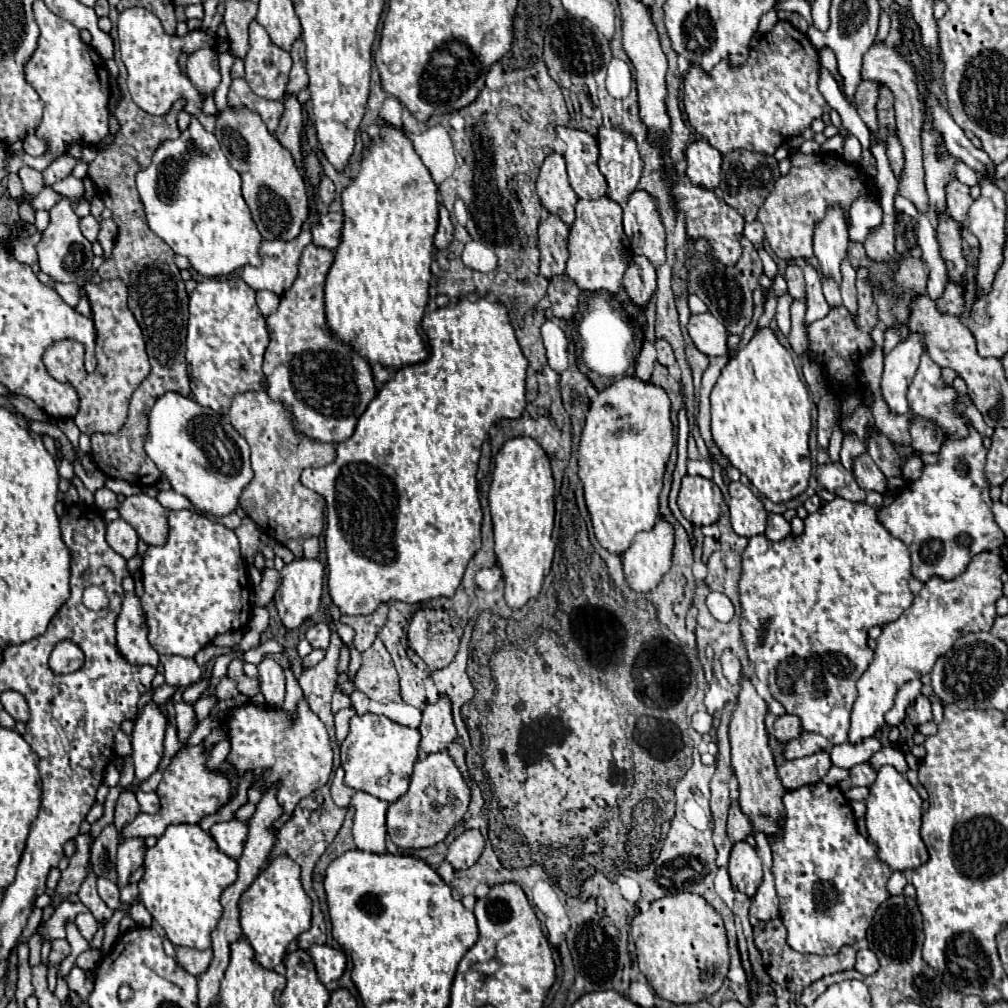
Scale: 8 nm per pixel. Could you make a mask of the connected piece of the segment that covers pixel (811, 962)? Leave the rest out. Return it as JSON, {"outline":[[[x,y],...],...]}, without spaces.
{"outline":[[[770,919],[766,923],[766,929],[758,931],[756,933],[756,947],[760,949],[762,953],[762,961],[764,961],[764,967],[768,971],[768,975],[780,983],[782,987],[784,985],[792,991],[792,993],[802,993],[810,983],[814,983],[816,979],[824,977],[826,975],[832,975],[832,973],[838,973],[838,971],[846,971],[846,969],[852,969],[854,967],[854,959],[856,959],[856,949],[852,945],[844,945],[840,949],[840,953],[832,955],[832,957],[820,957],[820,955],[810,955],[810,953],[798,953],[794,949],[790,949],[790,945],[786,943],[786,927],[782,923],[782,919]]]}

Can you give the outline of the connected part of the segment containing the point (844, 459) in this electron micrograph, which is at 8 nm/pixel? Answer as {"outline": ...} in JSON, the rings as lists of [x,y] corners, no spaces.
{"outline":[[[846,433],[844,441],[842,441],[842,451],[840,451],[840,463],[852,471],[852,459],[856,455],[862,455],[866,451],[866,445],[862,443],[862,439],[858,439],[854,433]]]}

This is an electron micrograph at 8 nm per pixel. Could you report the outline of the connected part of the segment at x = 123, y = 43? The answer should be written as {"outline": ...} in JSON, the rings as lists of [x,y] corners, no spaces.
{"outline":[[[132,7],[132,9],[126,9],[120,13],[118,37],[120,37],[120,59],[124,61],[126,71],[128,71],[128,91],[130,91],[132,101],[142,111],[146,111],[150,115],[161,116],[165,115],[173,103],[183,96],[186,99],[184,111],[188,111],[192,117],[196,117],[207,131],[213,133],[215,116],[203,113],[198,91],[190,79],[181,72],[178,57],[184,51],[198,51],[202,47],[216,47],[216,37],[208,37],[202,29],[190,31],[184,37],[170,35],[164,31],[158,17],[154,17],[154,13],[142,9],[142,7]]]}

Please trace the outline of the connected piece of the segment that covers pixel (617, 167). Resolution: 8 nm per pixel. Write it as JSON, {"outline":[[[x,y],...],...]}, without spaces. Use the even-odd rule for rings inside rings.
{"outline":[[[600,127],[598,147],[598,165],[608,181],[606,197],[622,205],[630,193],[636,191],[642,173],[642,159],[638,155],[636,143],[632,137],[624,135],[618,129]]]}

